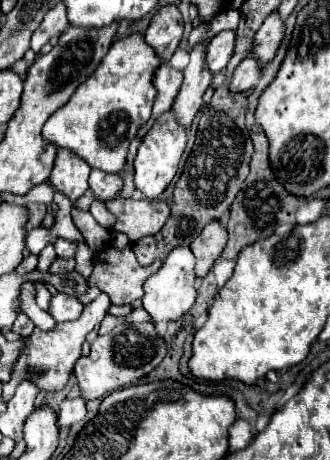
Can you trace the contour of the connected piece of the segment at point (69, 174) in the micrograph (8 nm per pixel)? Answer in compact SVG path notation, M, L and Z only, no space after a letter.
M58 152L54 160L54 168L50 174L50 184L72 202L76 202L88 190L88 174L90 168L72 152Z

